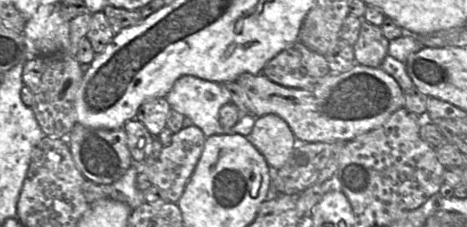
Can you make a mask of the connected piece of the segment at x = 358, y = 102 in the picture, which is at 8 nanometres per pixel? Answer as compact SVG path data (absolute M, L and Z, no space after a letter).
M355 64L350 70L329 73L311 87L297 89L277 84L263 73L243 73L236 80L249 99L254 117L275 114L292 130L298 143L350 142L381 126L396 110L404 107L404 91L381 67Z

